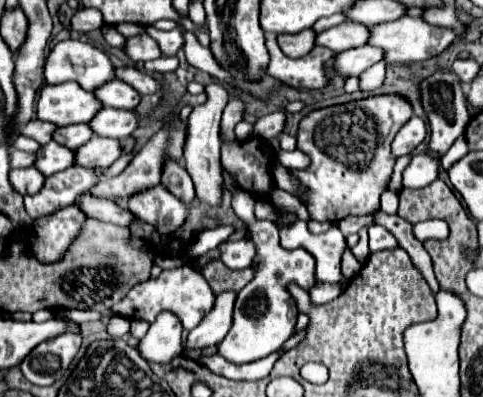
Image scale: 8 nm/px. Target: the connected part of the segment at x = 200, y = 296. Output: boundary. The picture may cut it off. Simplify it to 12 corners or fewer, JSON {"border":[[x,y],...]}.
{"border":[[194,268],[162,270],[124,300],[132,318],[154,322],[174,312],[192,330],[214,306]]}

